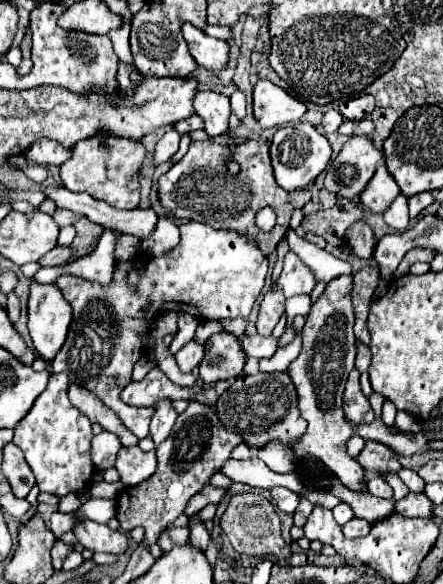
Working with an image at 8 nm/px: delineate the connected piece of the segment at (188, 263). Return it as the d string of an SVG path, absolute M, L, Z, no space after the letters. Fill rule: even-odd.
M187 222L181 224L181 242L179 246L165 254L165 256L155 256L145 262L145 272L137 274L139 266L143 264L141 260L133 262L123 262L115 266L113 280L111 284L93 284L77 276L59 276L55 284L63 292L65 300L73 306L73 322L67 334L67 340L55 360L51 362L51 372L67 372L71 384L79 384L93 392L107 408L115 410L119 420L125 422L133 434L139 438L145 438L149 434L149 422L153 418L153 408L135 408L129 406L121 400L121 388L131 382L131 370L133 364L143 356L143 346L141 346L141 336L149 332L149 326L153 318L165 310L175 310L175 312L189 312L199 320L213 320L213 318L247 318L255 298L259 296L265 276L267 276L267 258L259 252L255 244L249 244L243 236L239 236L233 230L215 230L207 224L201 222Z

